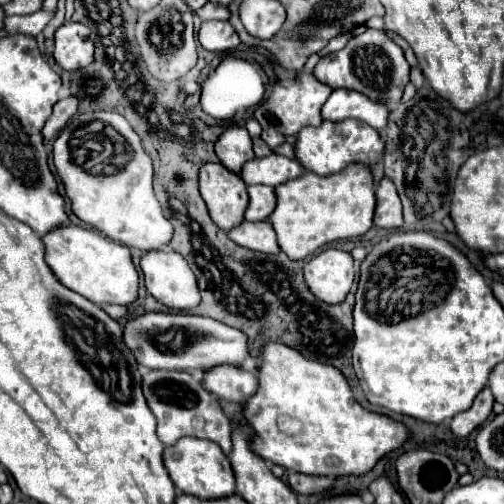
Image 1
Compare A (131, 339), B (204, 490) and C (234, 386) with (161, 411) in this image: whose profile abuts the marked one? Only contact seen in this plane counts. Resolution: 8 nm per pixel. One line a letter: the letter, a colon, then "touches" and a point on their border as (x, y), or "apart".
A: touches (171, 369)
B: touches (201, 438)
C: touches (208, 390)

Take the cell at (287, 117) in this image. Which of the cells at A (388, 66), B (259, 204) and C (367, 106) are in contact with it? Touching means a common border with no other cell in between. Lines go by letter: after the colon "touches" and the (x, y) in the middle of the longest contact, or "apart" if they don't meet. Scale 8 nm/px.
A: touches (323, 82)
B: apart
C: touches (324, 104)

